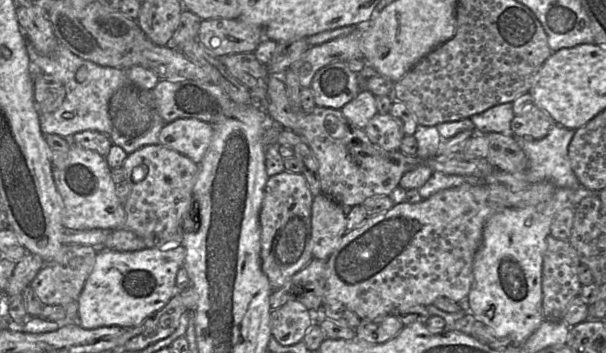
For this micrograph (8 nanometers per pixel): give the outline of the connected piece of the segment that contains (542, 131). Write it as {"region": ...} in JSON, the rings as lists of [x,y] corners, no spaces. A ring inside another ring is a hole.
{"region":[[[532,107],[525,113],[513,117],[511,130],[516,137],[541,140],[548,134],[553,123],[553,119],[546,112]]]}

